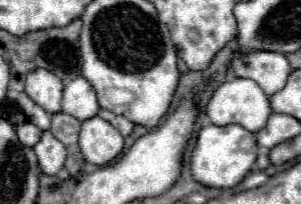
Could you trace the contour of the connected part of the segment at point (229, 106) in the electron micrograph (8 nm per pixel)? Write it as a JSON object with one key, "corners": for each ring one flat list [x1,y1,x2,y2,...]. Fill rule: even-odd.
{"corners":[[234,78,214,90,206,114,216,126,240,124,250,132,258,132,266,126,272,108,268,96,256,86,256,82]]}

